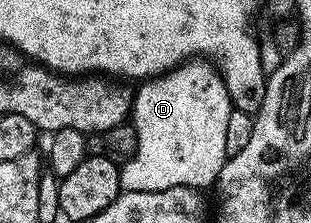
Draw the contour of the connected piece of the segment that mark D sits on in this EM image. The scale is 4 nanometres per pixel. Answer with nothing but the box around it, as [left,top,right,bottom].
[120,58,235,192]

